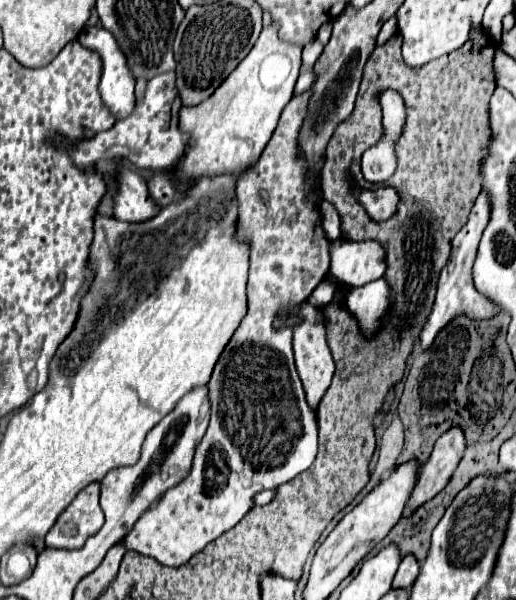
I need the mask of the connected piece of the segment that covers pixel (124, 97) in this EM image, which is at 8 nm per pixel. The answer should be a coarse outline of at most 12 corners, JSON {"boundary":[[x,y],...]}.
{"boundary":[[84,28],[102,58],[100,96],[116,118],[134,108],[134,76],[112,32]]}

